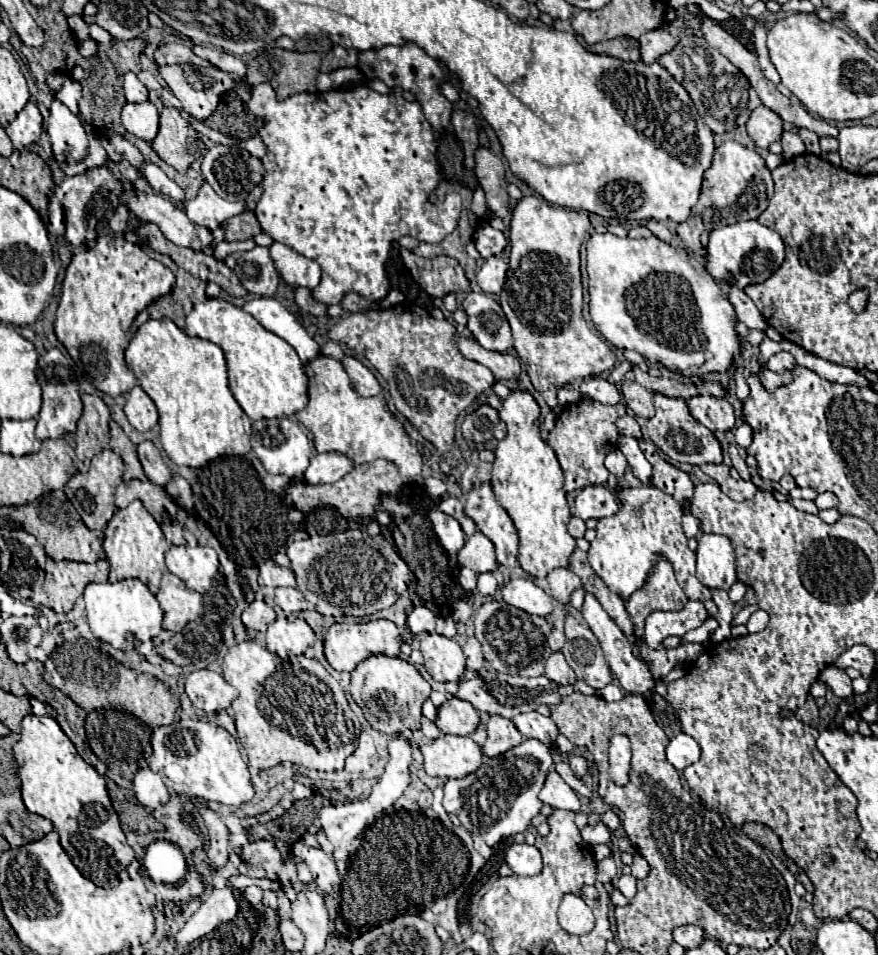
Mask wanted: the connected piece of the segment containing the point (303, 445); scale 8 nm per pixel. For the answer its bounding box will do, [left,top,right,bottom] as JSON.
[252,418,312,478]

